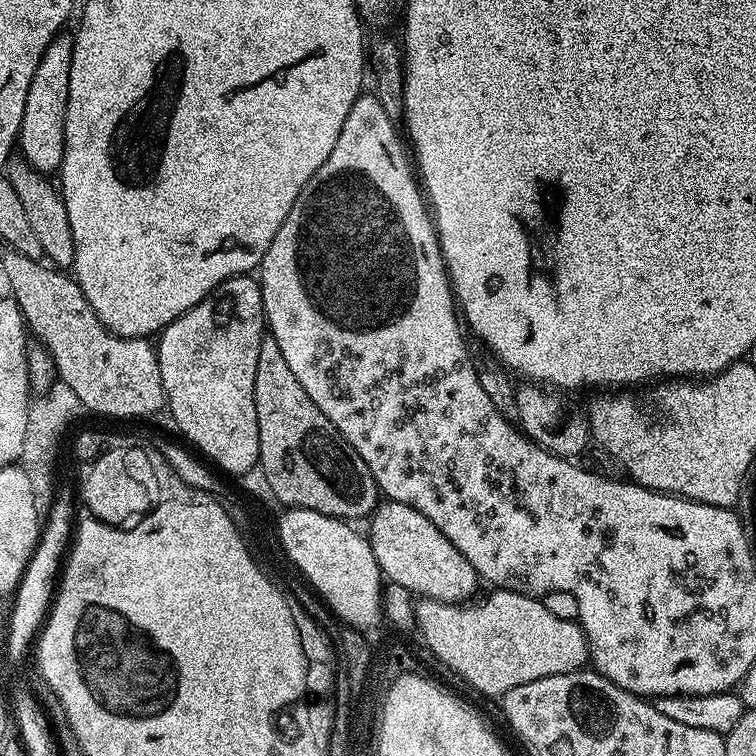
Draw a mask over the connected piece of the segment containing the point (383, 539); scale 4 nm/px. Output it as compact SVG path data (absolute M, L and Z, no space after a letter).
M388 500L372 513L370 523L374 558L389 581L404 586L417 597L441 600L447 604L463 604L477 595L478 577L474 566L462 558L458 546L454 546L454 542L450 542L450 538L446 538L430 518L402 502Z

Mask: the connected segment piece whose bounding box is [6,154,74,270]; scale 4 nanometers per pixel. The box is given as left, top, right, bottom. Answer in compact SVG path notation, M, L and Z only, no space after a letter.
M19 154L8 157L6 179L10 182L10 186L14 186L14 191L22 202L26 219L30 222L38 243L42 245L44 256L57 269L71 269L74 262L74 234L70 231L70 217L66 214L64 198L60 195L59 187L53 181L51 184L48 181L51 179L45 173L34 170L34 166L30 166L30 162L26 162Z

